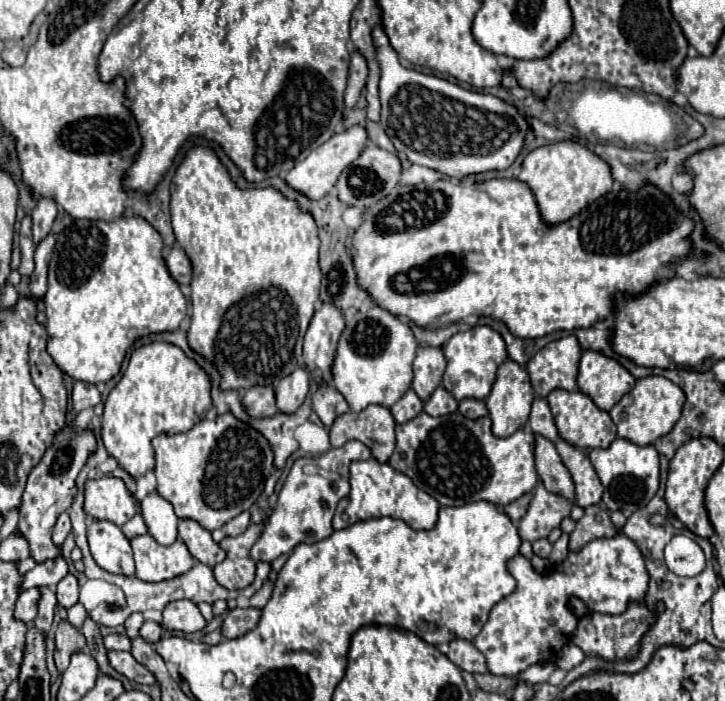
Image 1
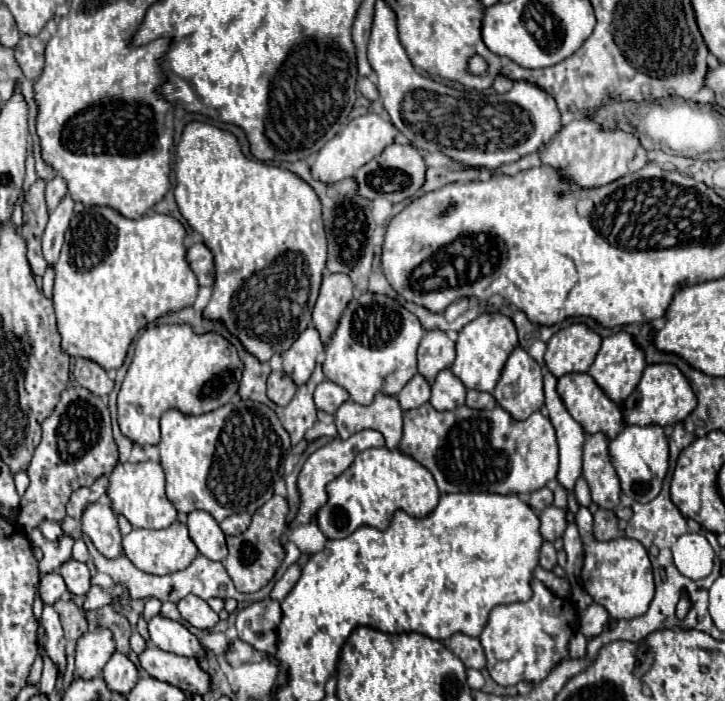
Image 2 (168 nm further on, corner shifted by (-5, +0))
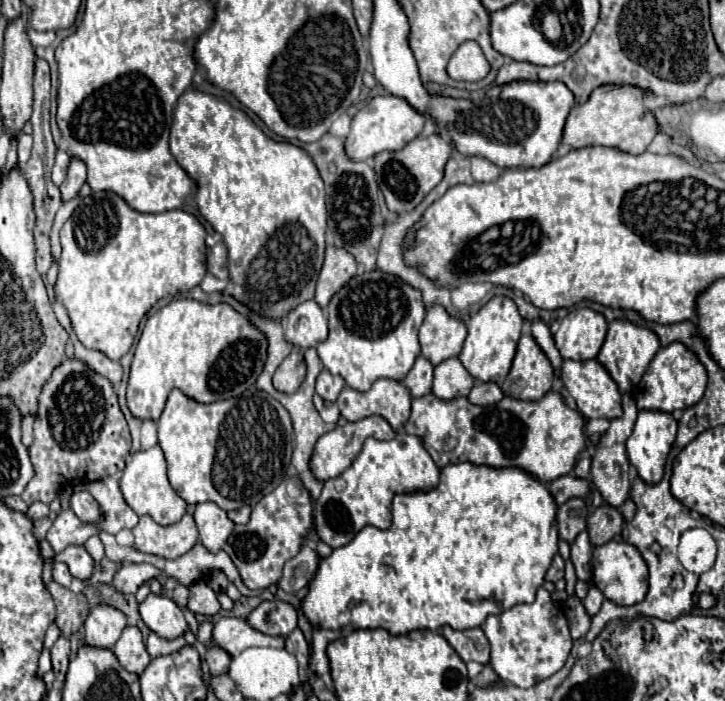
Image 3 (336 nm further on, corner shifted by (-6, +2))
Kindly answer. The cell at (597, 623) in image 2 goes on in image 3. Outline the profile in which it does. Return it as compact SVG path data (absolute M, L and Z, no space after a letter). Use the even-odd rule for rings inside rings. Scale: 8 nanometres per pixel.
M591 586L589 592L587 592L587 596L585 596L585 600L583 600L583 606L585 606L585 610L587 610L587 614L591 618L599 612L599 606L603 604L603 600L605 600L605 596L595 586Z

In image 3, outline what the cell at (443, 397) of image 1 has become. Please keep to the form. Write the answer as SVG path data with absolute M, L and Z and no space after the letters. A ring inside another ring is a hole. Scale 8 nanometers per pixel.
M449 358L439 366L435 366L433 394L439 400L455 400L467 396L473 384L475 384L473 378L467 374L459 358Z

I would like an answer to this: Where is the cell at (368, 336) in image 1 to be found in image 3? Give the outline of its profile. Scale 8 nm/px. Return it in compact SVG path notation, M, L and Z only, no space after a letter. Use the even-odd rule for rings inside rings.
M371 270L361 276L355 276L347 286L343 286L335 294L327 306L327 314L329 314L329 338L317 344L317 354L323 366L331 374L341 376L349 388L357 392L367 392L375 380L389 378L401 382L407 376L407 372L415 364L415 358L419 356L417 334L425 318L425 306L419 290L411 288L397 276Z

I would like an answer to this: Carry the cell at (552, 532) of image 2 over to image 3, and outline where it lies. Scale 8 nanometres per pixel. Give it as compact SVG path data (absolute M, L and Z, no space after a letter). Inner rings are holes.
M569 498L557 508L557 528L559 538L573 542L575 536L587 526L587 504L583 498Z

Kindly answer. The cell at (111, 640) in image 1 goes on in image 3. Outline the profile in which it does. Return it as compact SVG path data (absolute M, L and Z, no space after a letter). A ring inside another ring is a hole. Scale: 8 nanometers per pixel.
M149 634L147 638L147 652L149 656L167 656L167 654L173 654L173 652L179 652L183 646L185 646L185 638L175 638L175 640L165 640L165 638L159 638L157 634Z

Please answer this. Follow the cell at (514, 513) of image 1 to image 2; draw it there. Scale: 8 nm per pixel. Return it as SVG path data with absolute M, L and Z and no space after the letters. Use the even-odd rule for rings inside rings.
M546 486L546 488L540 488L540 490L532 492L528 504L530 504L536 512L540 512L540 510L544 510L546 506L550 506L552 500L554 500L554 494L552 494L552 490Z

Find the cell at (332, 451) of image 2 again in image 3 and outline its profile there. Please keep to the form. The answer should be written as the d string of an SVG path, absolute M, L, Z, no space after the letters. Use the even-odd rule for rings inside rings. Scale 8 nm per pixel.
M369 416L363 418L359 422L347 422L345 426L337 426L335 430L327 432L325 436L319 438L319 442L315 444L315 454L311 458L311 472L315 474L315 478L319 478L321 482L329 480L329 478L337 478L345 468L351 466L353 458L359 454L363 442L373 436L377 440L391 440L395 436L393 428L379 416Z

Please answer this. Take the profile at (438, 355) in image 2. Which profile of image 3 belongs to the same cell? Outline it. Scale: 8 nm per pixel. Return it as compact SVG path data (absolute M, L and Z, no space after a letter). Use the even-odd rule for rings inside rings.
M431 306L427 318L419 328L421 354L437 366L447 358L455 358L465 342L467 328L461 320L451 318L443 306Z

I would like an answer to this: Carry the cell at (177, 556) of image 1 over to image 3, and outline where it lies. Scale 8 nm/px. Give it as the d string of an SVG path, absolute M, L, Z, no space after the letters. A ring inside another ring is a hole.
M185 514L177 524L171 526L159 526L149 516L143 516L133 528L133 536L133 548L167 560L175 560L187 554L199 542L195 520L189 514Z

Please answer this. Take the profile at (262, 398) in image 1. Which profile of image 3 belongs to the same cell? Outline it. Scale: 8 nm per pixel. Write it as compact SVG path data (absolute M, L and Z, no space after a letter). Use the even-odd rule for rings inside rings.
M293 350L293 352L279 364L279 368L275 370L273 386L275 386L279 392L293 394L293 392L301 386L303 378L305 378L303 354L301 354L299 350Z

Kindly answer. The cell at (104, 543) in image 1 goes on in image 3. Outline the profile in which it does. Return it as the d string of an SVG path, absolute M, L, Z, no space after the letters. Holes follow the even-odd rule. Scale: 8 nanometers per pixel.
M75 492L69 500L71 510L77 514L81 522L99 522L99 504L91 498L89 492Z

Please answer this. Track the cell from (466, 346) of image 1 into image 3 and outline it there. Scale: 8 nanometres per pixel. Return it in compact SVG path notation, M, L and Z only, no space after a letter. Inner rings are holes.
M505 296L491 298L479 312L475 312L467 320L467 338L459 354L459 360L465 366L465 370L471 374L471 378L481 382L495 382L499 386L503 384L505 376L511 370L517 340L521 336L521 326L523 326L523 318L519 316L515 302Z

